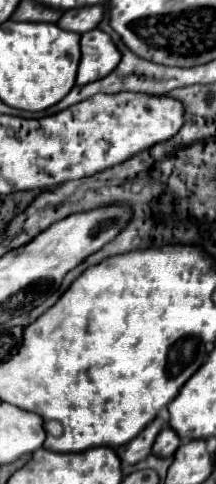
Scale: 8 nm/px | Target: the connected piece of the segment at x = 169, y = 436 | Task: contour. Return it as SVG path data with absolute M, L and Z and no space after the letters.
M163 429L153 445L153 455L157 457L171 457L175 453L175 449L179 447L179 437L171 431L171 429Z

